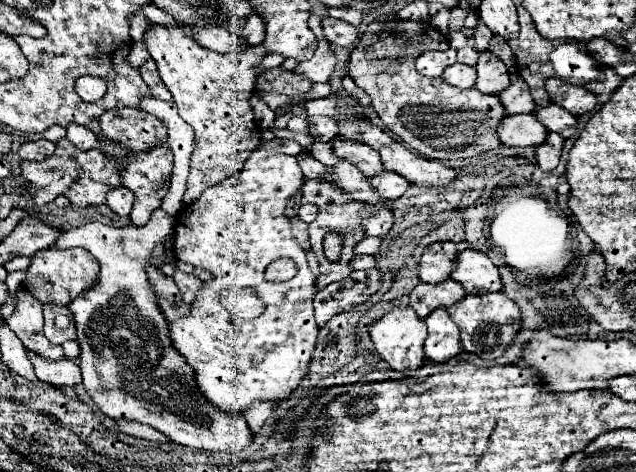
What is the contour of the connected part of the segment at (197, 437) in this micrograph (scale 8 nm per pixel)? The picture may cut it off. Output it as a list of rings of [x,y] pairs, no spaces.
[[[157,209],[143,229],[87,223],[83,227],[61,233],[59,239],[51,245],[53,249],[83,247],[91,251],[101,265],[99,273],[101,283],[95,283],[91,289],[85,291],[85,295],[79,295],[69,305],[77,325],[77,341],[81,347],[85,347],[85,353],[79,355],[83,387],[97,405],[97,409],[107,417],[113,419],[121,417],[151,425],[153,429],[165,433],[175,443],[185,447],[201,451],[239,453],[253,441],[247,421],[243,417],[227,417],[227,413],[219,413],[217,409],[211,409],[207,401],[203,401],[203,395],[197,391],[195,385],[195,373],[191,373],[191,367],[183,361],[183,357],[179,357],[179,353],[175,353],[175,349],[171,349],[171,343],[167,341],[167,319],[159,313],[159,305],[155,301],[155,295],[151,293],[151,285],[143,269],[149,263],[153,247],[157,243],[163,243],[163,239],[173,231],[175,231],[175,219],[169,217],[163,209]]]

